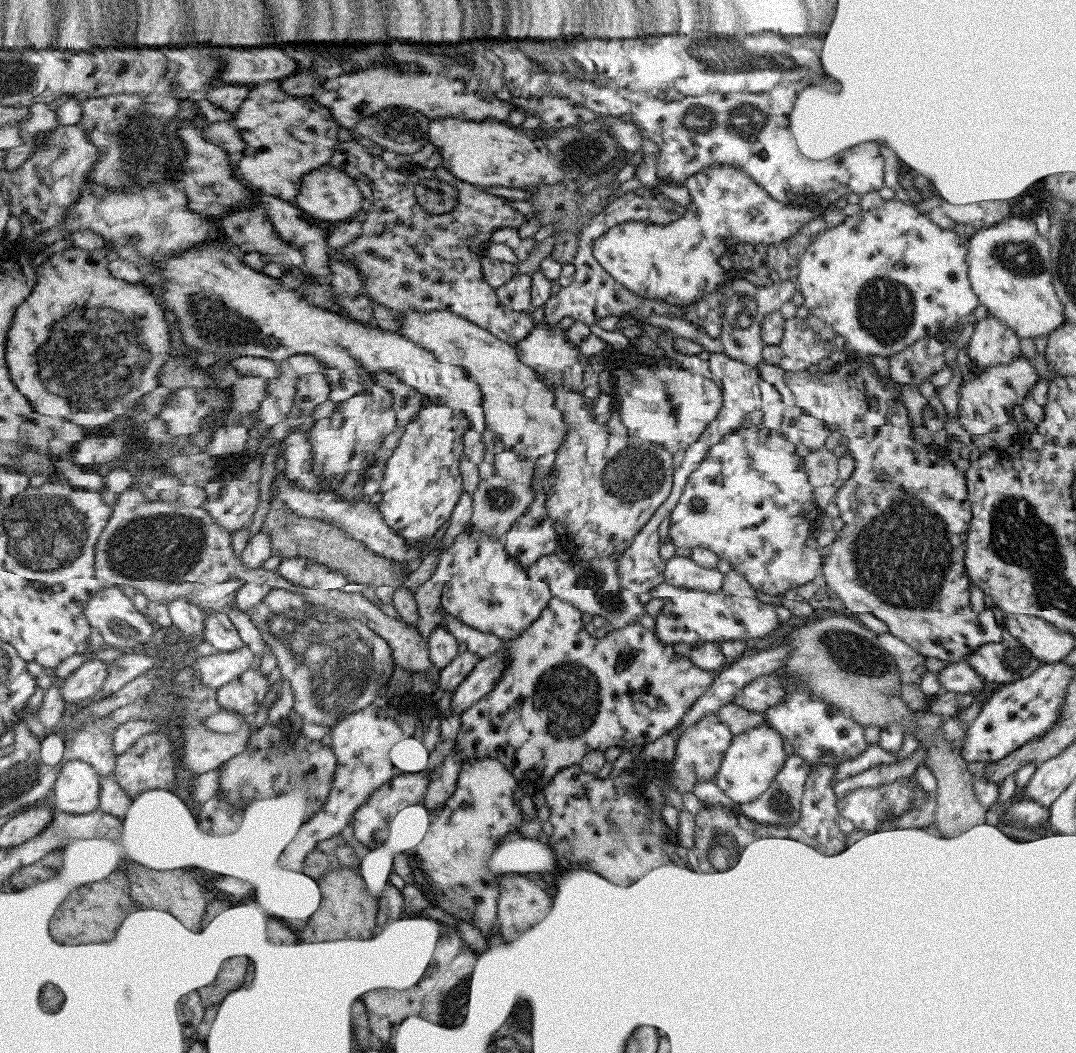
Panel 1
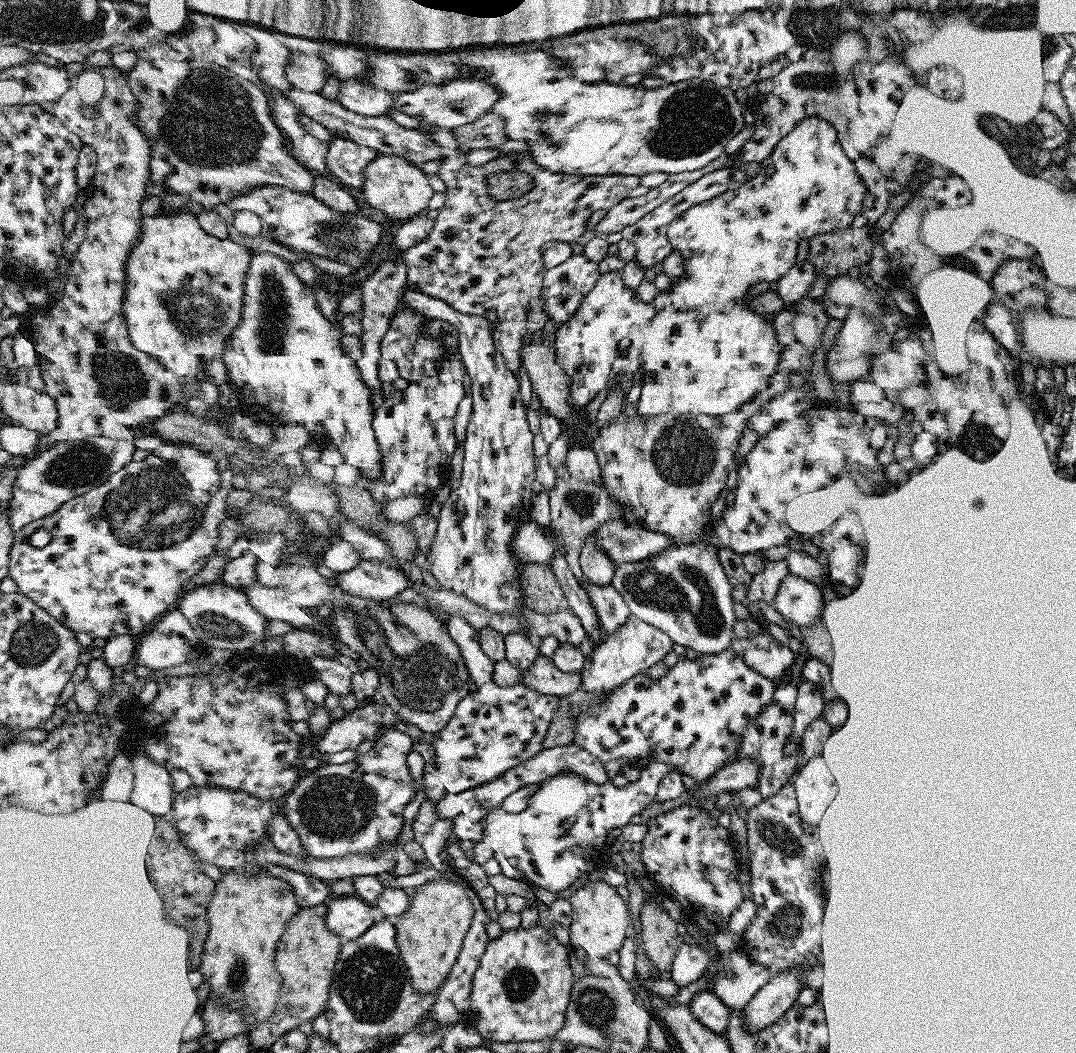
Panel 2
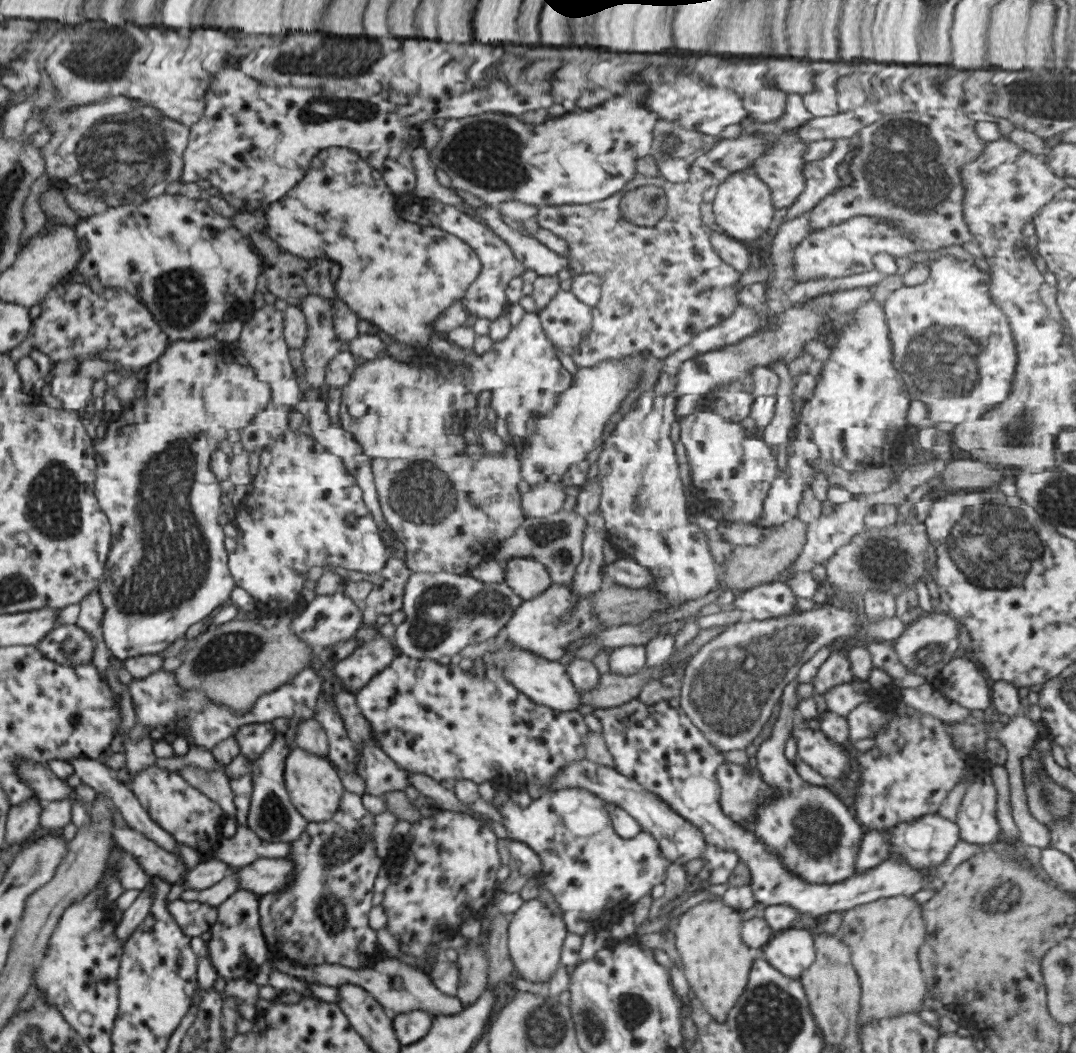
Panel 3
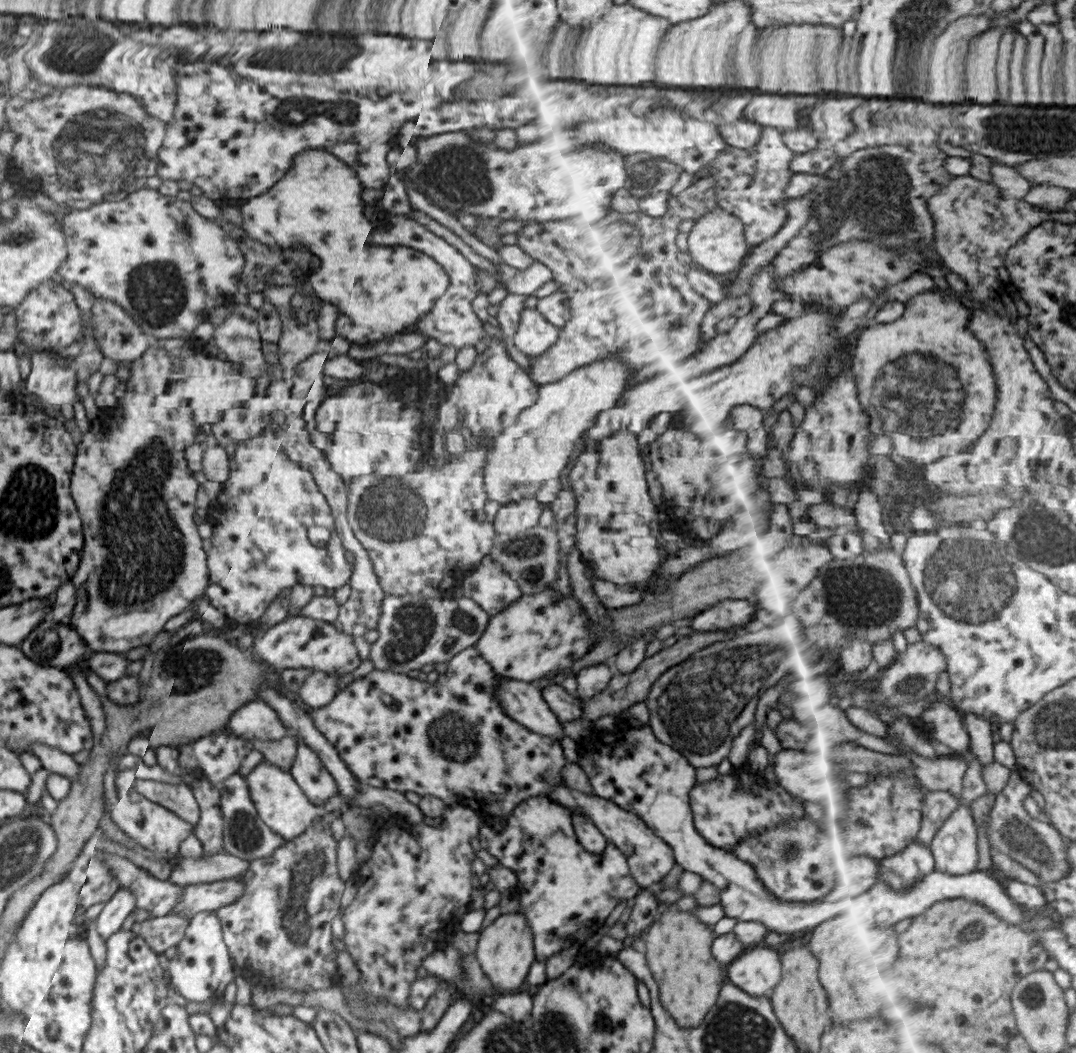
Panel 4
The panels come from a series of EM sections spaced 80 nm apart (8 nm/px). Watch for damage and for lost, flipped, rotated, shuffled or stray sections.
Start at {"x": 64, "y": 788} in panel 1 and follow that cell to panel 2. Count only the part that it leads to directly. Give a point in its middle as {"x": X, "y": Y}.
{"x": 155, "y": 795}

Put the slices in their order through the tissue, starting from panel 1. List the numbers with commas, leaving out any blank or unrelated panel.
1, 4, 3, 2

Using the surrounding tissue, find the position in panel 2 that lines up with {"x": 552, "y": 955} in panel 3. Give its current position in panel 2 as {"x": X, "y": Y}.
{"x": 580, "y": 922}

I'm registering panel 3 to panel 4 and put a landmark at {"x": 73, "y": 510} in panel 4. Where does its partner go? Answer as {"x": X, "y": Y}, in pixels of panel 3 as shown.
{"x": 97, "y": 513}

